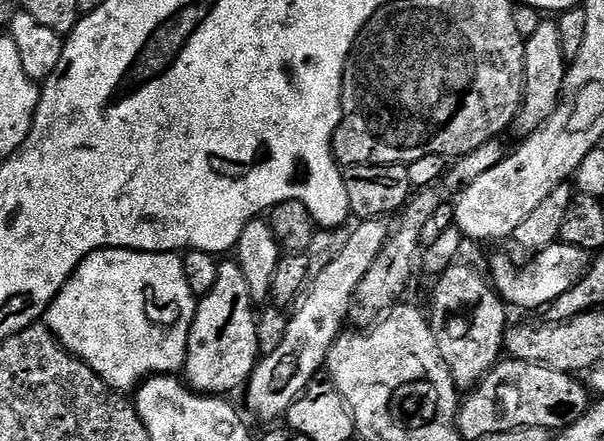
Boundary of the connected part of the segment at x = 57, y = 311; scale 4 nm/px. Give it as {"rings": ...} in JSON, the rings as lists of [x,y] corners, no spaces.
{"rings":[[[94,250],[52,300],[45,315],[45,325],[67,351],[91,366],[111,389],[131,392],[152,376],[175,376],[186,367],[187,341],[196,309],[197,296],[189,288],[183,258],[178,253]]]}

